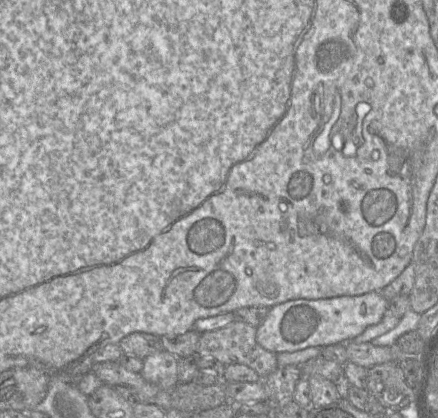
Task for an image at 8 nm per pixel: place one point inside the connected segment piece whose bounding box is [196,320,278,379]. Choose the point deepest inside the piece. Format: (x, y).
(235, 344)

